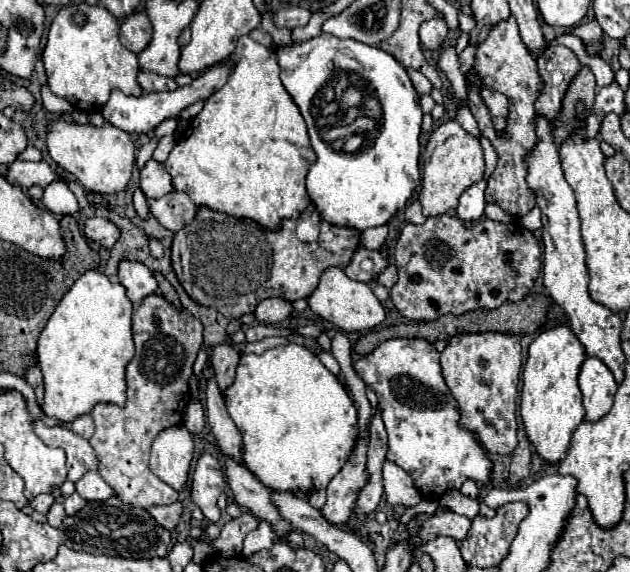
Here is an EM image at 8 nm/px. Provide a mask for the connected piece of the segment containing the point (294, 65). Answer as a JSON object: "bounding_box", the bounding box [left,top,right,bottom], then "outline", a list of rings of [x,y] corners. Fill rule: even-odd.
{"bounding_box":[277,33,421,231],"outline":[[[321,33],[315,39],[309,39],[305,43],[293,43],[277,49],[279,65],[281,65],[281,81],[297,107],[301,109],[301,115],[307,121],[309,127],[309,137],[311,145],[317,153],[317,161],[311,165],[307,173],[307,193],[311,201],[315,203],[317,211],[325,221],[331,225],[341,225],[341,227],[355,227],[359,231],[365,231],[369,227],[379,227],[385,225],[399,209],[405,207],[407,199],[413,195],[417,189],[421,177],[419,177],[419,135],[421,135],[421,107],[419,107],[419,95],[415,93],[411,79],[405,71],[405,67],[389,53],[383,49],[359,43],[355,39],[339,39],[333,35]],[[339,73],[357,73],[361,79],[369,81],[371,89],[375,91],[379,103],[381,103],[381,127],[379,133],[373,141],[371,147],[355,147],[353,137],[355,129],[351,127],[339,127],[339,121],[333,117],[325,117],[319,109],[315,111],[313,107],[313,97],[323,89],[335,75]]]}

